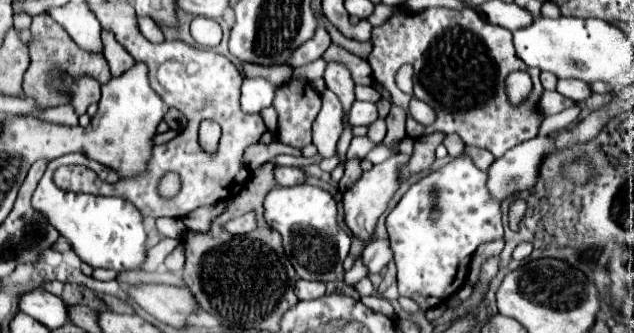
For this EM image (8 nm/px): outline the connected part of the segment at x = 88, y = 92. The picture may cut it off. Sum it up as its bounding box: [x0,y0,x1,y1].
[64,77,100,115]

